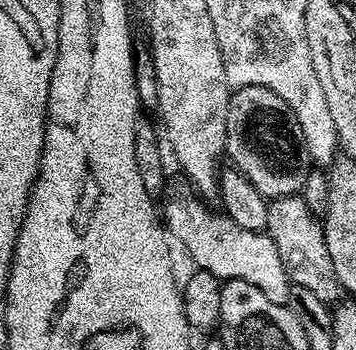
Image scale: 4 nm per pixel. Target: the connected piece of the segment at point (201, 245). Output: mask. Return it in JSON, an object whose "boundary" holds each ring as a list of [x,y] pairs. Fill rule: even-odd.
{"boundary":[[[180,191],[167,201],[164,209],[162,207],[162,220],[169,236],[175,242],[178,240],[182,243],[195,262],[194,265],[210,271],[221,281],[242,279],[258,287],[266,295],[266,299],[279,305],[287,304],[292,284],[282,267],[278,247],[267,232],[238,227],[225,214],[216,214],[206,208],[203,198],[187,192]]]}

